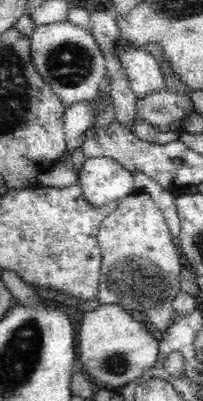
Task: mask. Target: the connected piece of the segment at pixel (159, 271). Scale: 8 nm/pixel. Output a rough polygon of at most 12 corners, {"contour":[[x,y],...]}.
{"contour":[[145,193],[103,219],[97,301],[173,325],[183,257]]}

